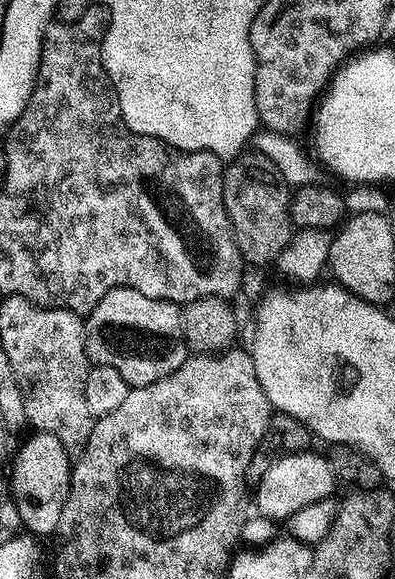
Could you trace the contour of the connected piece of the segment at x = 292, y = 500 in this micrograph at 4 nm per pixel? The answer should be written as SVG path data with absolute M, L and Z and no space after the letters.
M314 452L299 454L282 453L265 470L261 483L255 486L255 510L262 518L271 518L274 523L284 523L292 514L307 504L315 504L319 500L330 497L333 486L338 485L337 473L328 457Z

